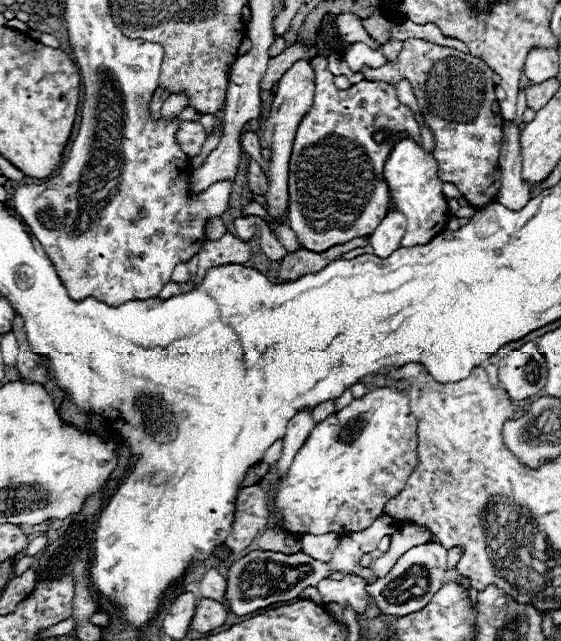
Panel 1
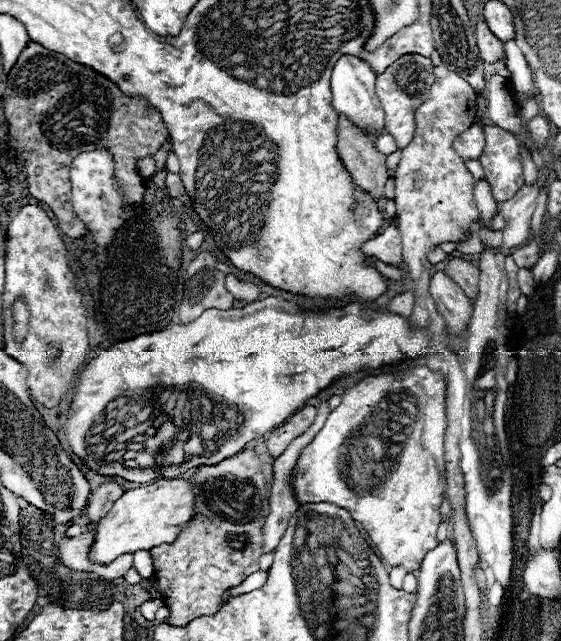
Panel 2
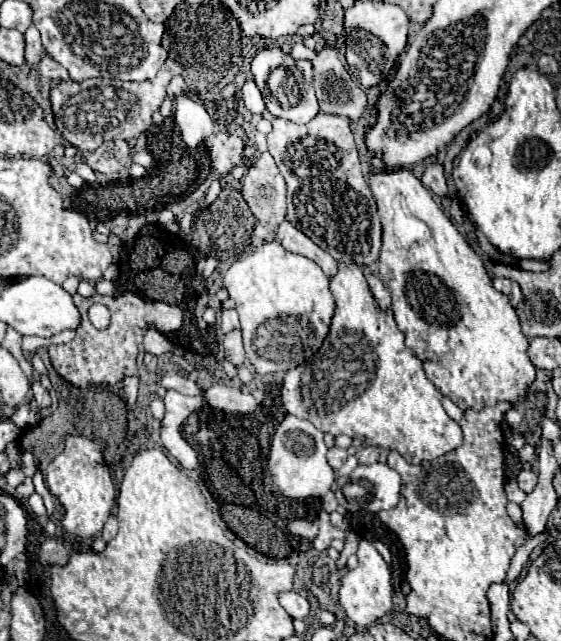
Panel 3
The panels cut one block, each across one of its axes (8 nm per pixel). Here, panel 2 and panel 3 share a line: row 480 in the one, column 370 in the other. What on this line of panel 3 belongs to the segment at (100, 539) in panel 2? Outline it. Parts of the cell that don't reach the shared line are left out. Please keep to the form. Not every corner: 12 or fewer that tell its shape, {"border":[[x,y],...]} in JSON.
{"border":[[368,158],[406,346],[462,410],[526,396],[510,300],[412,170]]}

